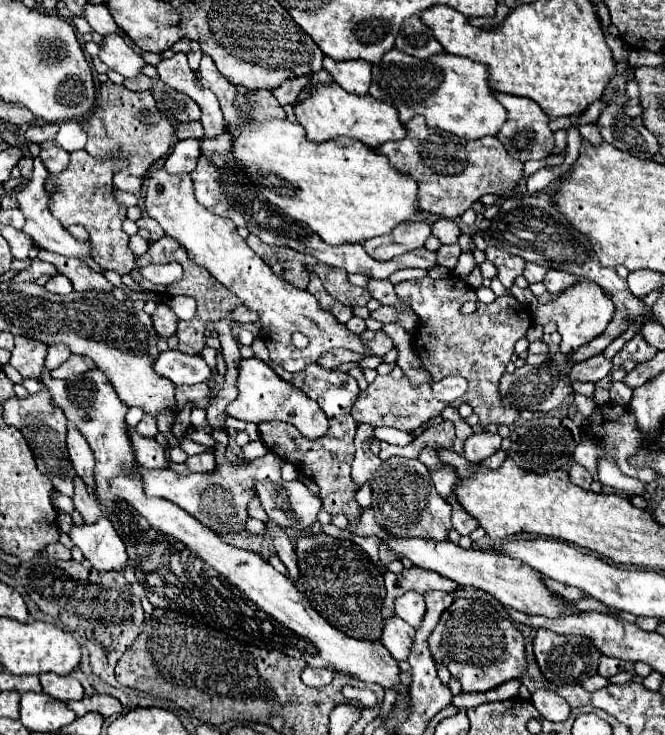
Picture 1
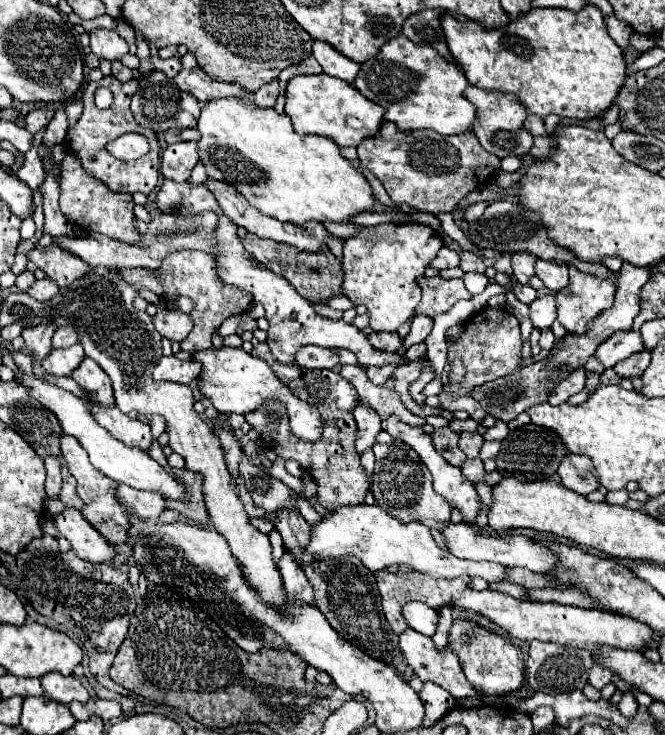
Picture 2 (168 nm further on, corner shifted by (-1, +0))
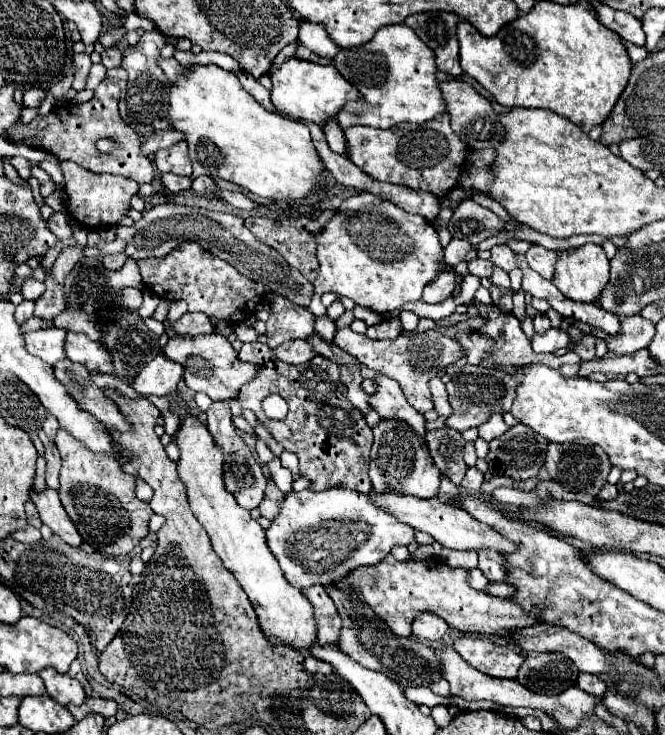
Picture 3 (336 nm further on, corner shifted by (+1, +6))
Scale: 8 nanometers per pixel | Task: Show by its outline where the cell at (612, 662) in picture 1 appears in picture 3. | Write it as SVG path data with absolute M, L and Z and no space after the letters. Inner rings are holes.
M580 673L576 685L582 687L582 691L586 691L586 693L590 693L590 695L596 695L596 697L602 697L604 691L606 691L606 683L604 683L598 675Z

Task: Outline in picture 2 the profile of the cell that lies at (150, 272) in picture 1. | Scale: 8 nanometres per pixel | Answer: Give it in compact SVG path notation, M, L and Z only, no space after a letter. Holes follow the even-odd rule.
M68 153L62 160L60 176L60 211L74 225L82 227L84 231L96 231L108 237L116 237L124 243L136 243L140 235L134 231L134 201L130 193L114 193L112 189L108 189L100 179L88 175L72 153Z

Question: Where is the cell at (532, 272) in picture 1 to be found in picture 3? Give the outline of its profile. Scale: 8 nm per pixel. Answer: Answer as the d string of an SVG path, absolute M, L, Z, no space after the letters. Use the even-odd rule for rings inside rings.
M496 245L490 249L490 253L492 253L492 263L502 267L506 273L518 267L516 253L512 249L508 249L508 245Z

